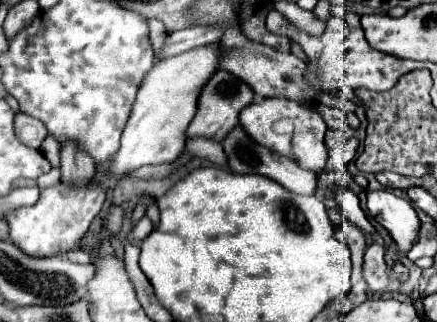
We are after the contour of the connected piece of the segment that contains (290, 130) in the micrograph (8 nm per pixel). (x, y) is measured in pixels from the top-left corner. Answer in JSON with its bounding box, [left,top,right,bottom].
[239,97,327,175]

